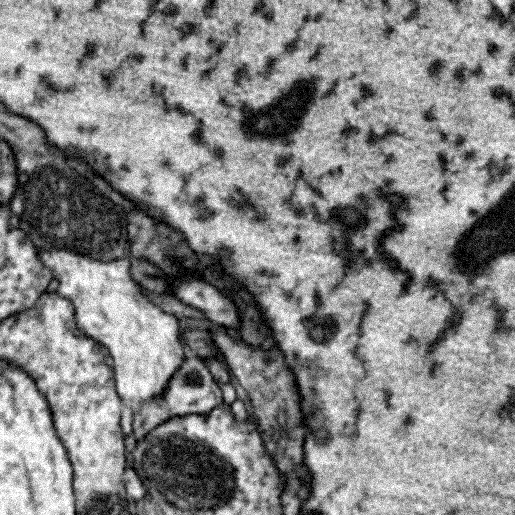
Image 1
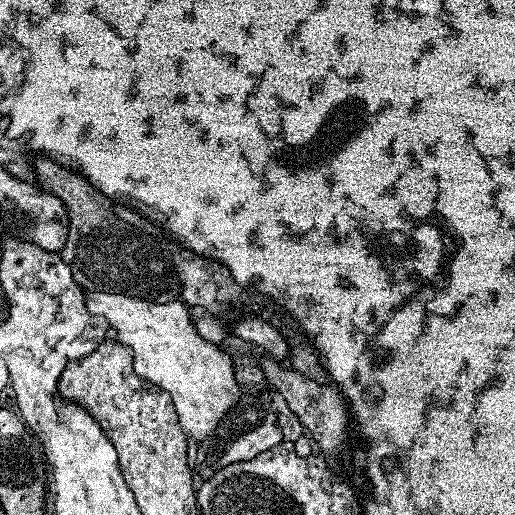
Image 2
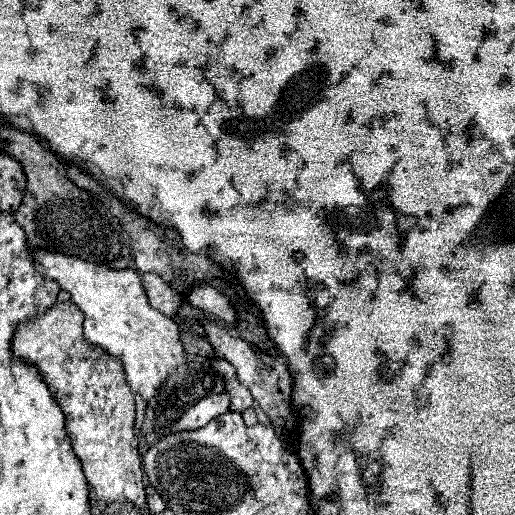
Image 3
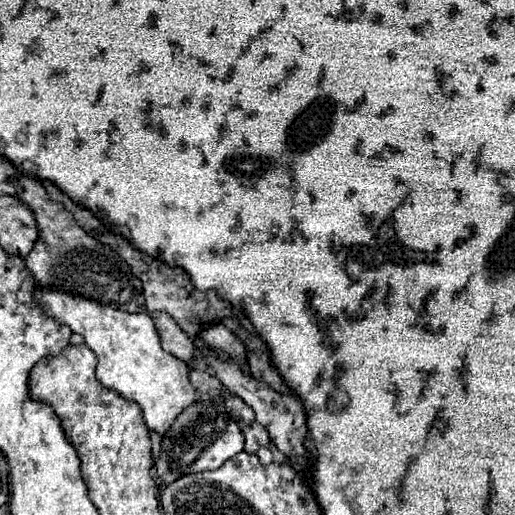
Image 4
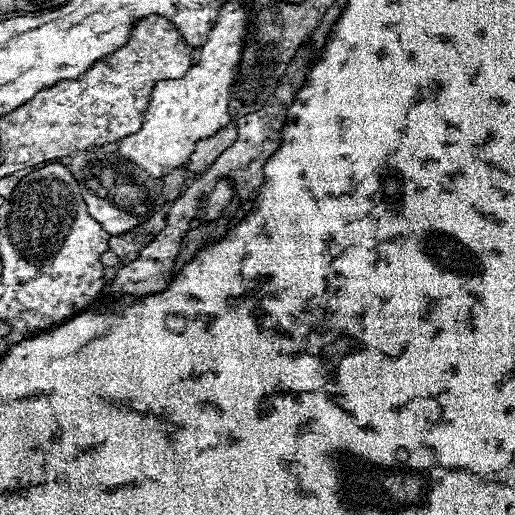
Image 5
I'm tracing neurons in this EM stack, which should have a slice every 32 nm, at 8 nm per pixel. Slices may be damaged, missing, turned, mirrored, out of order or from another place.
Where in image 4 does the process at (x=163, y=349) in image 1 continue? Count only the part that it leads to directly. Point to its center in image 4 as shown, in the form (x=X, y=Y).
(x=130, y=360)

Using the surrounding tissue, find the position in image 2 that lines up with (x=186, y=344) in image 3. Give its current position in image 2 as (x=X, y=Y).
(x=235, y=376)

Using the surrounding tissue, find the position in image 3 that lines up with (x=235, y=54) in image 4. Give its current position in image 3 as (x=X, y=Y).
(x=232, y=15)

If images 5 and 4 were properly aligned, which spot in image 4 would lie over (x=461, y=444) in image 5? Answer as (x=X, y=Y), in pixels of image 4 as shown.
(x=504, y=139)

